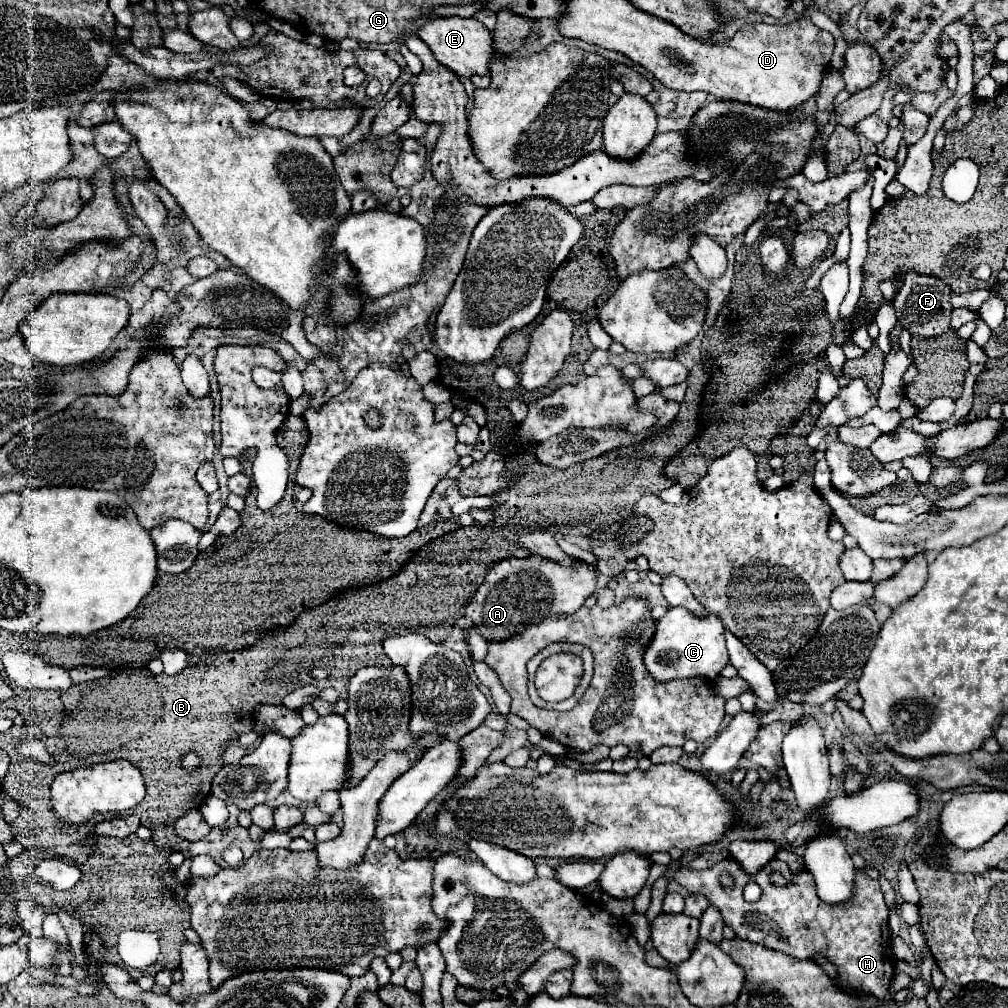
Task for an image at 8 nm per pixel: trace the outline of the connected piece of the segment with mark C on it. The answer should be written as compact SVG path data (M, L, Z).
M672 607L660 621L654 641L646 649L646 669L658 681L684 679L684 677L706 677L716 679L720 671L730 663L724 645L724 623L718 615L708 613L698 617L686 607Z

